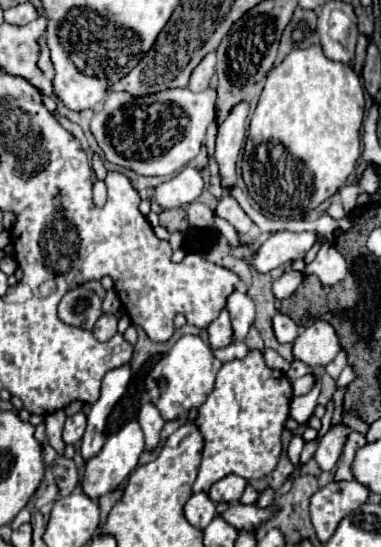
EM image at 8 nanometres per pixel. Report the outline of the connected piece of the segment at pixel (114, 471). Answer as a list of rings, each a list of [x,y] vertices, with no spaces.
[[[137,420],[130,421],[117,434],[109,436],[109,440],[101,448],[101,452],[85,464],[83,492],[89,498],[99,498],[99,496],[115,490],[131,474],[131,470],[135,470],[137,460],[139,460],[139,456],[141,456],[143,450],[145,450],[145,442],[143,442],[141,426]]]

